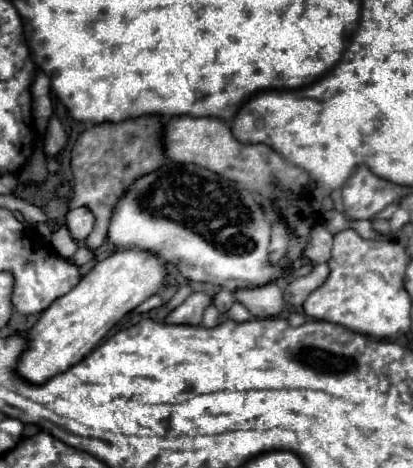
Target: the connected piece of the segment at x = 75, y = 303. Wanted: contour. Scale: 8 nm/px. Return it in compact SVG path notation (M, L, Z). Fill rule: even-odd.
M121 248L107 260L97 262L79 284L65 296L57 298L29 330L31 342L21 354L17 366L19 376L31 384L43 384L55 374L81 362L127 312L159 292L165 274L167 262L163 262L155 252L139 248Z

